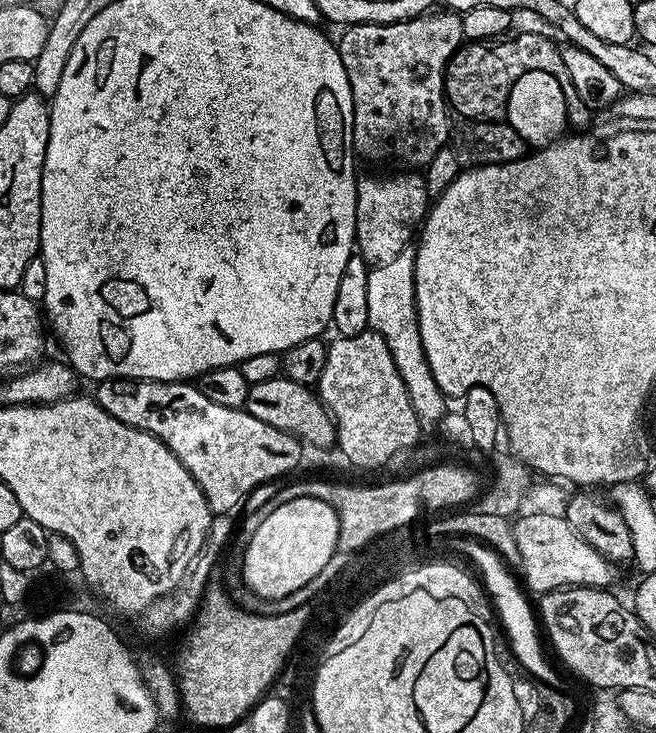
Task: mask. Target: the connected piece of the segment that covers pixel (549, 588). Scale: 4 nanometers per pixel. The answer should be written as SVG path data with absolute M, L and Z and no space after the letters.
M545 514L520 516L512 524L514 541L521 554L519 571L524 572L523 583L528 583L536 594L545 594L560 589L602 588L611 589L616 580L617 565L610 563L594 546L579 536L564 517Z

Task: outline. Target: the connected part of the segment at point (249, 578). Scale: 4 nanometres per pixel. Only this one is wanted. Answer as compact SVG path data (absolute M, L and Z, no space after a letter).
M294 498L294 502L285 502L273 510L243 549L244 583L264 599L284 598L306 586L326 566L338 551L339 542L338 514L329 504L318 498Z

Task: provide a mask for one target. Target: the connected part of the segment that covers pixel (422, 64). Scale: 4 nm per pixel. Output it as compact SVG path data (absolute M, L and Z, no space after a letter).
M447 10L429 11L427 14L413 16L411 20L399 20L393 24L349 24L343 29L344 32L338 39L338 47L340 57L342 58L342 66L346 66L346 78L350 82L350 90L352 91L352 101L354 102L354 134L352 135L352 143L359 155L364 156L368 160L381 160L384 164L404 164L408 170L424 170L434 158L434 154L438 150L449 143L450 127L448 128L448 114L450 115L450 107L445 99L444 91L444 73L448 65L448 60L461 48L465 43L464 38L464 21L455 12Z

